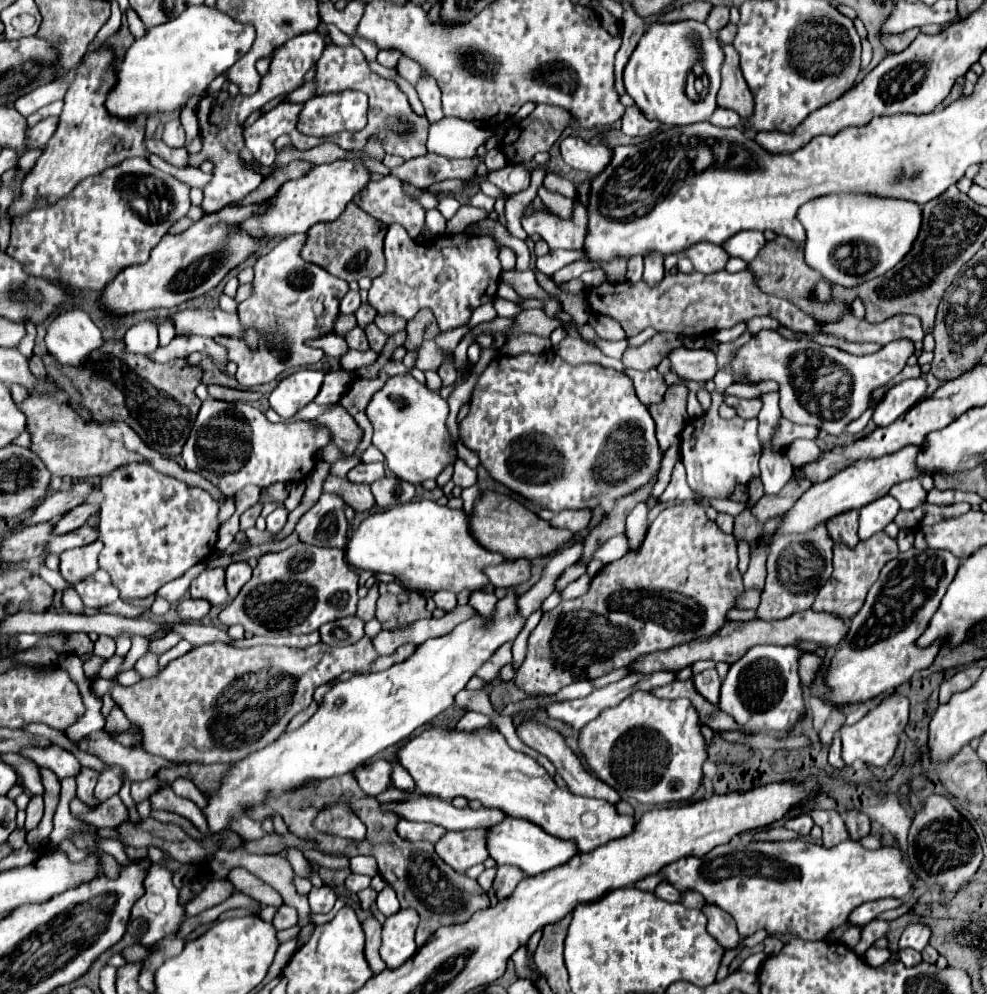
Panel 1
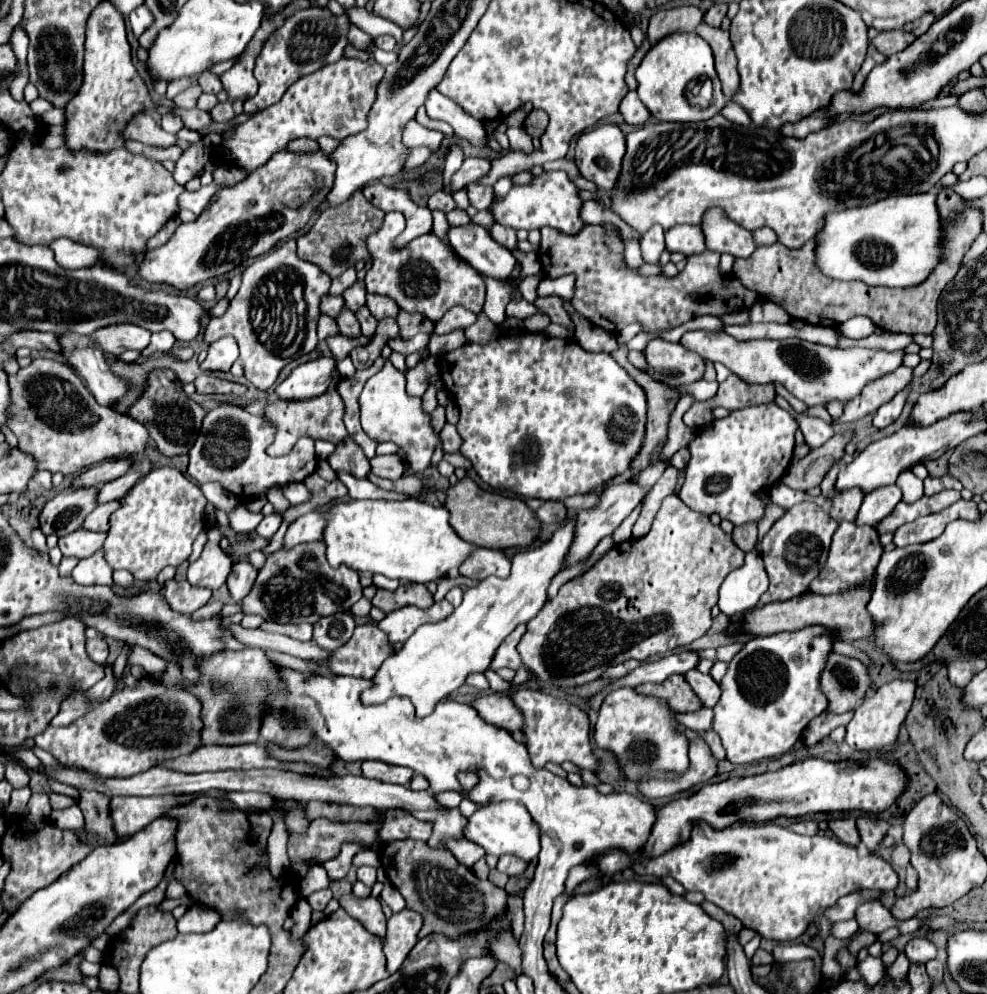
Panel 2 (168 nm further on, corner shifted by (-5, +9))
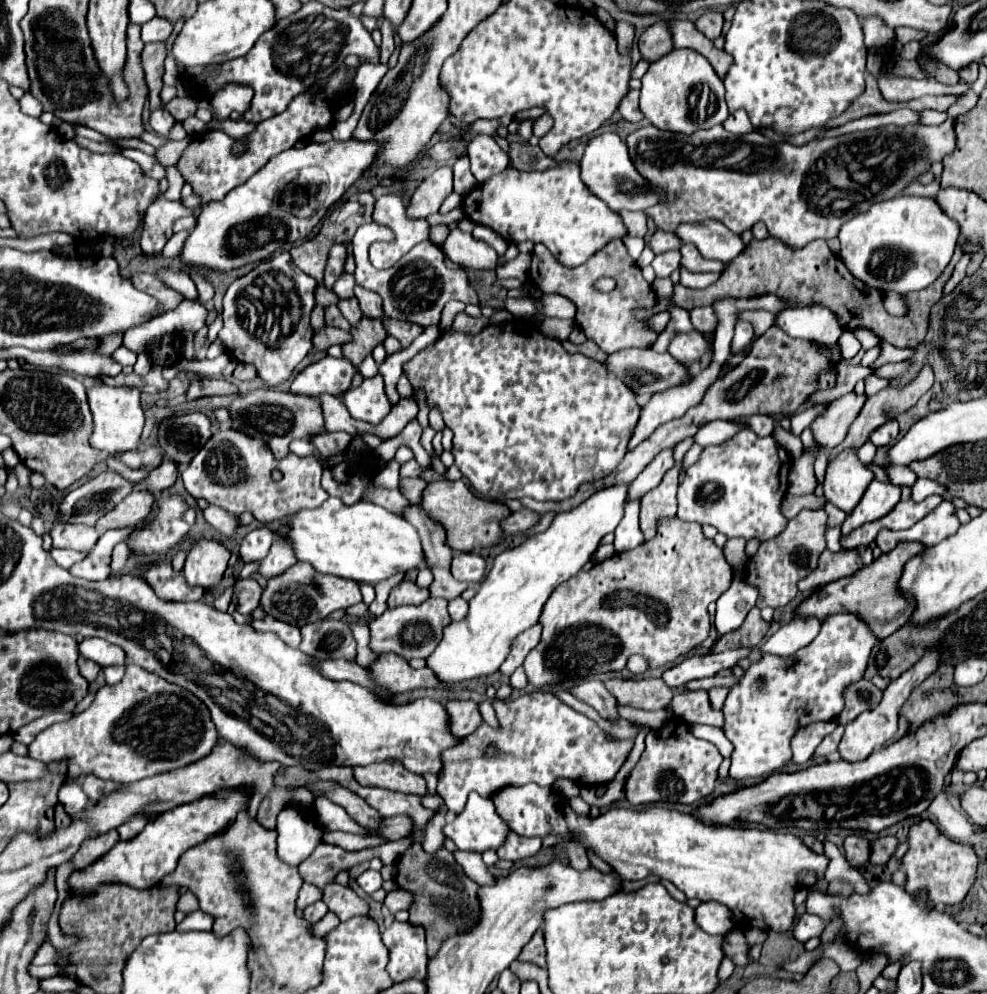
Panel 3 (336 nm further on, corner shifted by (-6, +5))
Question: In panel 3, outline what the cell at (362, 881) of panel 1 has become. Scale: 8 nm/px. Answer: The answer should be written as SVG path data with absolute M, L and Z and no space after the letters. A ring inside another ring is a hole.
M367 869L363 875L357 877L357 883L359 883L359 887L361 887L365 893L371 895L371 893L375 893L377 889L381 889L383 879L381 879L381 873L379 873L379 871Z

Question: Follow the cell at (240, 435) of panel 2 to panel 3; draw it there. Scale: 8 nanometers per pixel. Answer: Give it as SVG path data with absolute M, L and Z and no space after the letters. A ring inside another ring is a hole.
M223 429L205 443L181 477L185 489L195 499L201 497L231 515L251 511L257 521L273 523L293 515L301 507L317 507L329 497L321 487L321 471L321 465L313 457L289 453L285 459L275 459L265 441L247 437L235 429Z

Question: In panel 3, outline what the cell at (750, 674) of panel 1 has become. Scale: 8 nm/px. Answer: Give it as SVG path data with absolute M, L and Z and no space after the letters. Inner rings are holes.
M837 613L829 615L821 623L819 635L791 659L763 655L761 661L753 663L745 677L729 691L723 707L723 731L735 747L729 777L745 781L781 769L791 759L791 737L801 727L839 717L845 707L845 687L863 677L875 643L877 637L861 617Z

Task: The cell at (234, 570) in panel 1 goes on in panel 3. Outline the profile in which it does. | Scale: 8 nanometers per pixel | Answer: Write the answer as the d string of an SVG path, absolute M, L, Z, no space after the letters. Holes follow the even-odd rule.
M243 579L235 583L233 589L233 603L241 615L251 615L255 607L259 607L261 599L261 587L255 579Z

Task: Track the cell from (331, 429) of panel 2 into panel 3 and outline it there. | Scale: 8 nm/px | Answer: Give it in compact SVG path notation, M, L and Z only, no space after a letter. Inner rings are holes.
M253 389L249 393L241 393L235 401L231 401L227 409L231 415L231 427L237 431L245 431L255 439L263 439L277 459L283 459L287 455L293 437L307 439L309 435L323 431L319 399L307 395L295 395L277 389Z

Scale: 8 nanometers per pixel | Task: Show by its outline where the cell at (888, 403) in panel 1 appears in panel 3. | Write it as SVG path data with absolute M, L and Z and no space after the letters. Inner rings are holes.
M893 419L893 421L887 421L883 427L879 427L877 431L871 433L869 441L875 445L875 447L883 447L883 445L889 445L897 439L899 435L899 423Z

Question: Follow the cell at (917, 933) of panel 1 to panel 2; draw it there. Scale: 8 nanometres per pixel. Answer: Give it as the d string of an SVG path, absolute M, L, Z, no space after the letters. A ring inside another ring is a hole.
M912 937L906 945L906 955L910 961L926 963L936 957L936 945L926 937Z

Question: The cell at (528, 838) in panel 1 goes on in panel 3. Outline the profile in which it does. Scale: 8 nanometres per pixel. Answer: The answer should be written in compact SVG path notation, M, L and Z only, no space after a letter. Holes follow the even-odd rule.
M471 793L465 809L443 827L443 835L453 839L459 849L477 853L485 849L497 849L503 845L507 833L509 827L497 815L491 799L483 799L477 793Z

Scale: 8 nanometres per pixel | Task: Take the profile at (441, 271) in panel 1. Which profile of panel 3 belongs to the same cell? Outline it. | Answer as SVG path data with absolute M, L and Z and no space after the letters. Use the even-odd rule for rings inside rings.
M369 223L369 225L361 225L351 241L353 245L353 255L355 255L355 281L357 285L371 289L375 293L381 295L383 299L383 311L385 317L389 319L407 319L409 323L417 323L421 327L427 325L435 325L439 323L441 311L445 307L447 301L455 299L455 301L463 301L463 303L473 303L477 305L477 293L475 289L469 285L467 273L463 269L449 269L443 261L443 253L437 245L433 245L431 241L421 241L419 245L415 245L407 255L403 255L391 269L385 271L377 271L371 263L369 263L369 255L367 249L373 241L381 241L381 239L391 239L393 233L377 223Z

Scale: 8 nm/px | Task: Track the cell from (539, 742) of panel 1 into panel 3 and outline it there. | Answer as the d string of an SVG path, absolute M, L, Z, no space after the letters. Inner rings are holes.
M449 701L445 705L453 737L461 739L471 735L481 725L481 715L475 701Z

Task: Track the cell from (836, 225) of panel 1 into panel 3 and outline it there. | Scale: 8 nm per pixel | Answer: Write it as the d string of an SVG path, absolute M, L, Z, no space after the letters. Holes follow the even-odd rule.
M899 195L875 203L869 211L855 215L841 227L839 257L851 275L865 285L907 295L925 289L943 273L953 257L957 239L957 221L949 219L935 199Z

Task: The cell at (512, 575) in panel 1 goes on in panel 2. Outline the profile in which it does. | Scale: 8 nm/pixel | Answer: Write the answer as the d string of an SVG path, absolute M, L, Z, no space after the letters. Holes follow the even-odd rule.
M480 549L480 551L472 553L460 565L460 573L464 577L472 577L472 579L480 579L480 581L490 575L508 577L508 571L510 571L510 557L498 549Z

